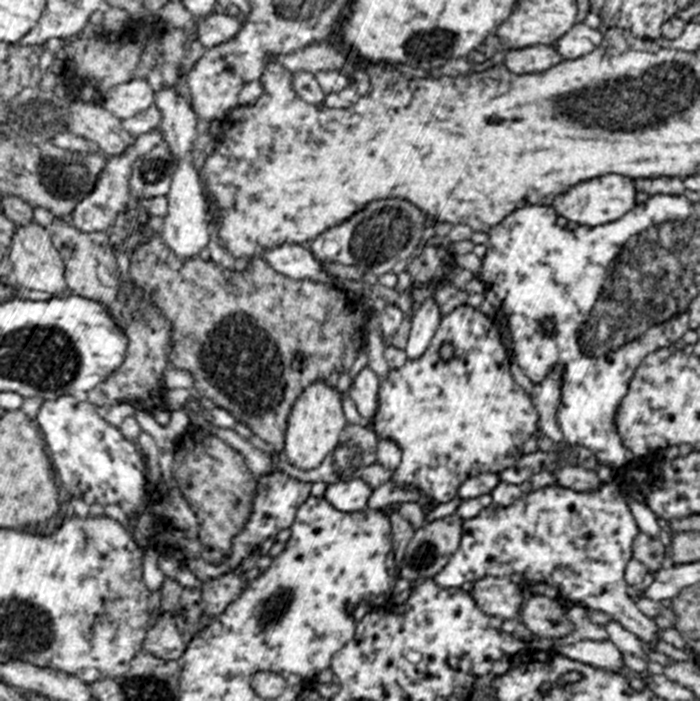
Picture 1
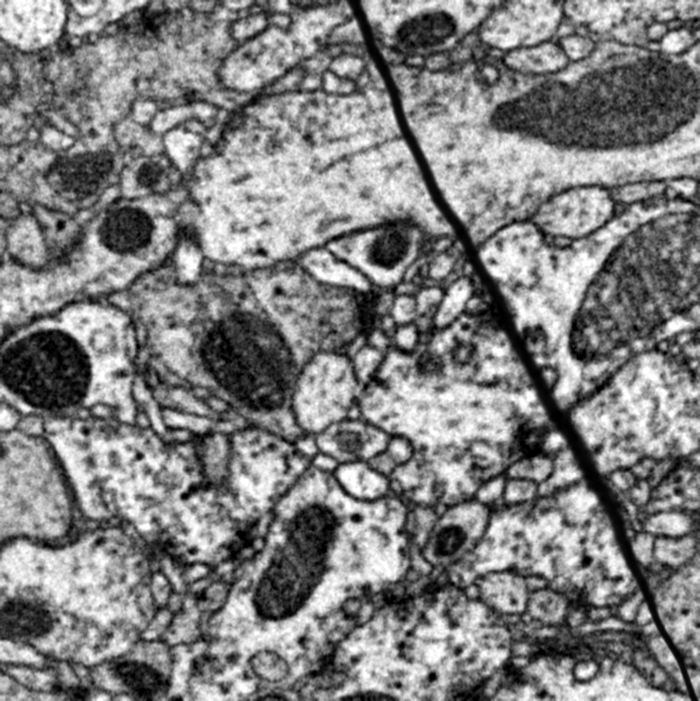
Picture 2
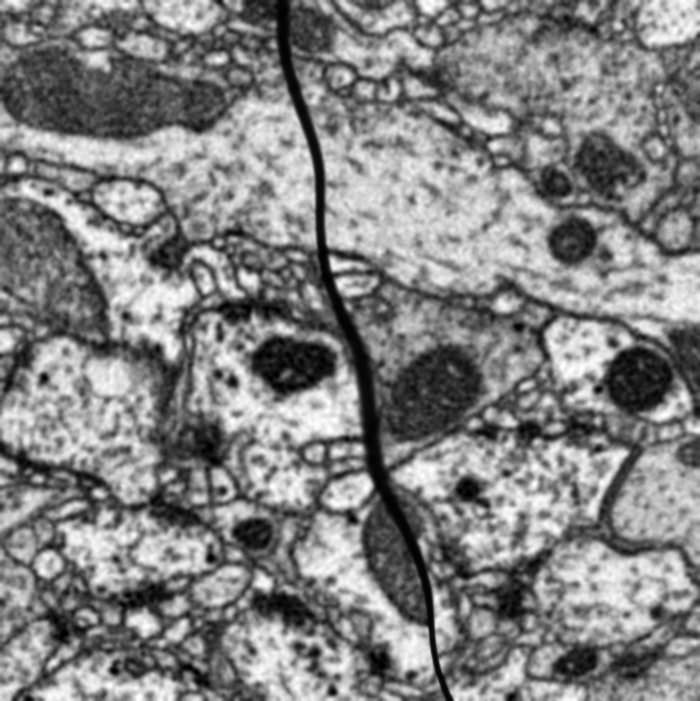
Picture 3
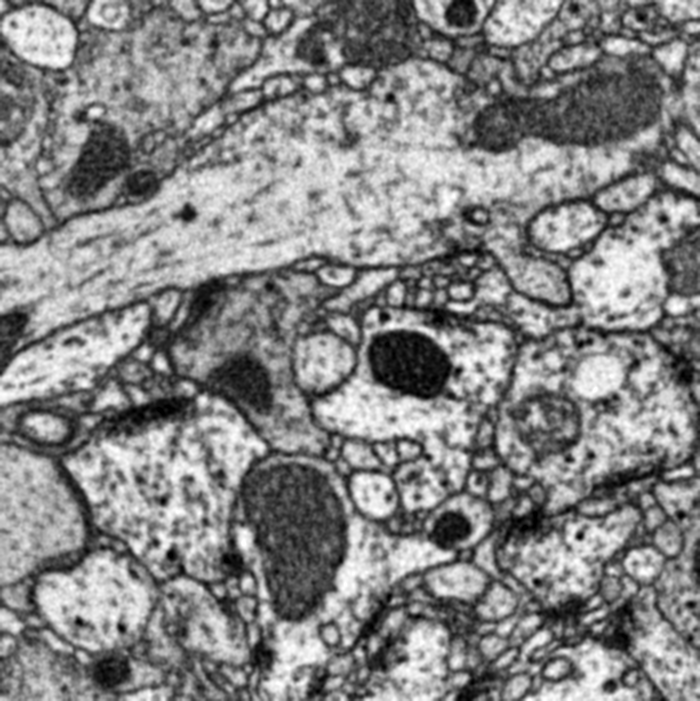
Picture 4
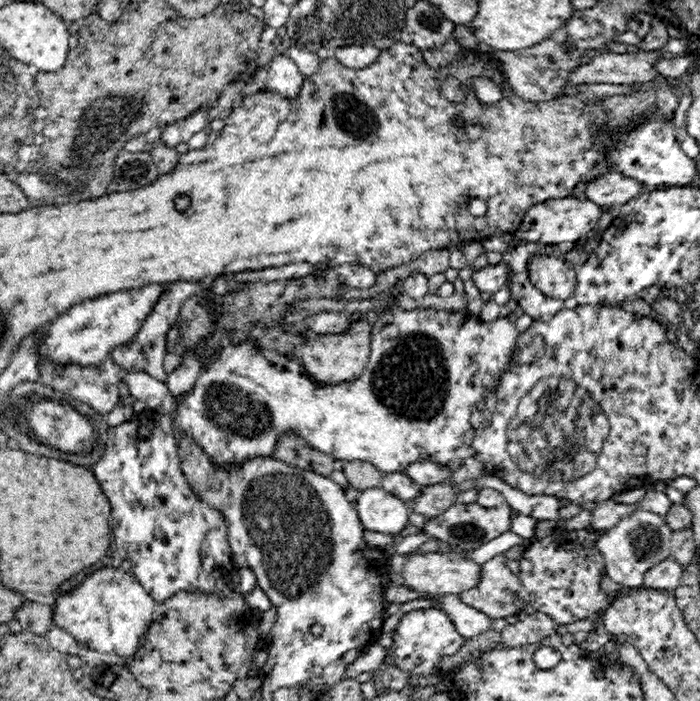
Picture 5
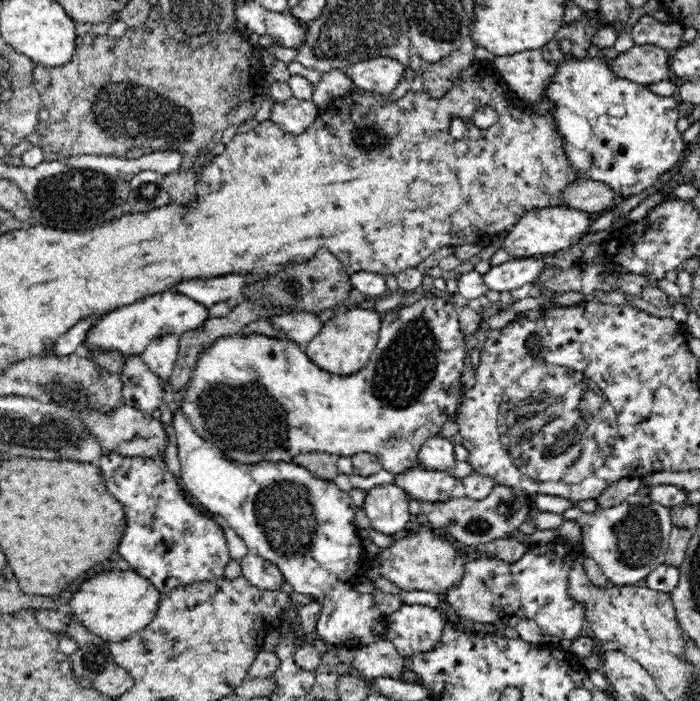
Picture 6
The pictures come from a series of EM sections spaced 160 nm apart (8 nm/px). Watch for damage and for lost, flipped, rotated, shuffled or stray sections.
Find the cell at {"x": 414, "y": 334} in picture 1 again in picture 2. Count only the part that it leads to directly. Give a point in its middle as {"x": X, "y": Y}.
{"x": 453, "y": 305}

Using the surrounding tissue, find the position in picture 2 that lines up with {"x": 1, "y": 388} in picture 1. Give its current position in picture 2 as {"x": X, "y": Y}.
{"x": 2, "y": 404}

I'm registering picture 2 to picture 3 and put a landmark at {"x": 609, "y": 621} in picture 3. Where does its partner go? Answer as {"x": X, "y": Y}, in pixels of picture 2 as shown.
{"x": 80, "y": 631}

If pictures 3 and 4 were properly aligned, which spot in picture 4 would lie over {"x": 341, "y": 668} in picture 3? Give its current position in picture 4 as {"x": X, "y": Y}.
{"x": 358, "y": 680}

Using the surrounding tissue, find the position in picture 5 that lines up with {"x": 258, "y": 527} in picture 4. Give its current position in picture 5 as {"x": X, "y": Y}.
{"x": 256, "y": 534}

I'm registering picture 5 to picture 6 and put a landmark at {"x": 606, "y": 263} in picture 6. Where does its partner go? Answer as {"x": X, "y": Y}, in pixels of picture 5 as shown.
{"x": 604, "y": 258}

